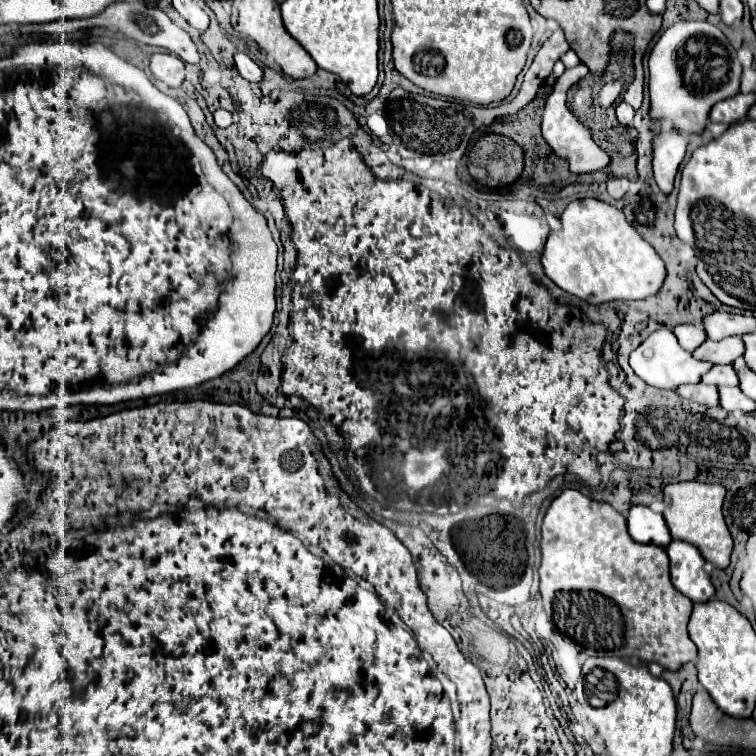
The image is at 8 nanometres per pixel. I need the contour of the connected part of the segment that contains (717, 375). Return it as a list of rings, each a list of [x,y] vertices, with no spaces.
[[[714,366],[708,374],[702,378],[704,384],[714,384],[714,386],[738,386],[738,374],[734,366]]]

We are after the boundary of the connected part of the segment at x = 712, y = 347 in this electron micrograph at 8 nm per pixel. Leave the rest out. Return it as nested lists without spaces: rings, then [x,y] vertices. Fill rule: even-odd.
[[[730,336],[724,340],[706,340],[700,348],[694,350],[696,358],[708,360],[712,364],[732,364],[736,358],[744,354],[744,342],[740,336]]]

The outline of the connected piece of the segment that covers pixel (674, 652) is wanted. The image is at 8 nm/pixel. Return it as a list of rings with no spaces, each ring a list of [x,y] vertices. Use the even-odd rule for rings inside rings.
[[[566,488],[552,500],[544,516],[540,552],[540,596],[560,634],[584,648],[594,648],[596,652],[626,660],[638,658],[642,662],[658,662],[672,672],[696,660],[696,646],[686,630],[692,614],[692,600],[670,582],[666,550],[654,544],[634,542],[628,534],[626,518],[612,506],[594,502],[582,492]]]

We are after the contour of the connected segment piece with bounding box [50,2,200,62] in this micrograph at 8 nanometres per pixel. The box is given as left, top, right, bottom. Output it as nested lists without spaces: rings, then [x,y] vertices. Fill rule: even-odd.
[[[116,2],[110,4],[104,12],[90,16],[90,18],[82,18],[82,20],[58,20],[54,24],[50,24],[50,32],[72,32],[78,28],[92,28],[92,26],[116,26],[124,36],[140,42],[140,44],[150,44],[150,46],[160,46],[170,50],[172,54],[180,56],[184,62],[200,62],[200,54],[196,50],[196,44],[192,42],[190,34],[184,32],[182,28],[178,28],[162,10],[158,8],[144,8],[142,4],[136,2]]]

